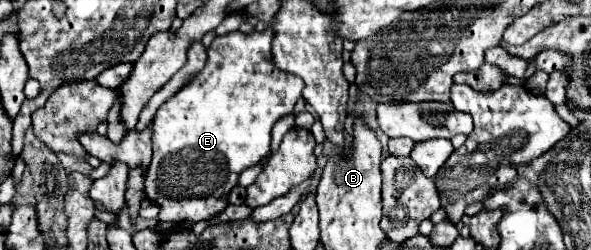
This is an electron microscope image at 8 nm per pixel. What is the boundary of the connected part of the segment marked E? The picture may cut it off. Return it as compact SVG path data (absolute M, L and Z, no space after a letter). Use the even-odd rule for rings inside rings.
M273 29L217 35L207 49L209 59L201 77L195 77L185 89L157 109L153 123L153 161L149 165L149 175L145 177L145 193L153 203L163 207L159 213L161 221L201 221L223 211L227 207L229 191L237 185L239 173L257 165L271 151L273 125L283 115L293 113L293 107L303 97L305 89L301 77L275 67L271 53L273 37Z

